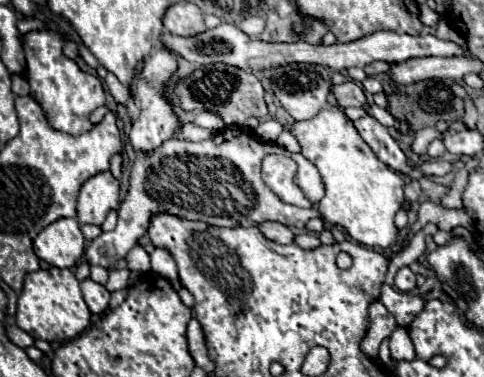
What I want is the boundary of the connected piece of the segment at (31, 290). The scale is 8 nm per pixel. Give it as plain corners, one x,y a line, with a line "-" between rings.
54,268
36,270
26,274
22,292
18,294
18,310
16,310
16,324
32,334
32,338
42,338
46,342
58,344
76,338
82,334
92,320
92,314
82,298
80,284
72,270
68,268

